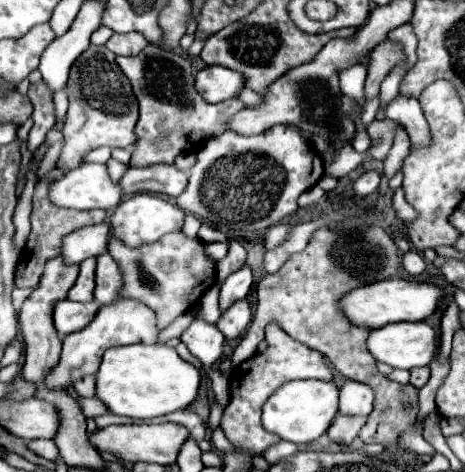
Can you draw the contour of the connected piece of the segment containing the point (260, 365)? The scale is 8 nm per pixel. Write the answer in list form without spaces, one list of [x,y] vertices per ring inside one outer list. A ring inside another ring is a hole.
[[[270,322],[266,326],[266,342],[268,348],[262,354],[254,354],[244,364],[238,364],[230,376],[230,404],[226,406],[220,428],[224,430],[226,438],[236,446],[250,450],[252,454],[262,454],[268,446],[276,444],[280,438],[266,432],[260,424],[260,412],[266,398],[284,382],[302,380],[302,378],[316,378],[316,380],[332,380],[332,368],[328,368],[324,356],[320,352],[312,352],[304,344],[292,340],[278,324]]]

